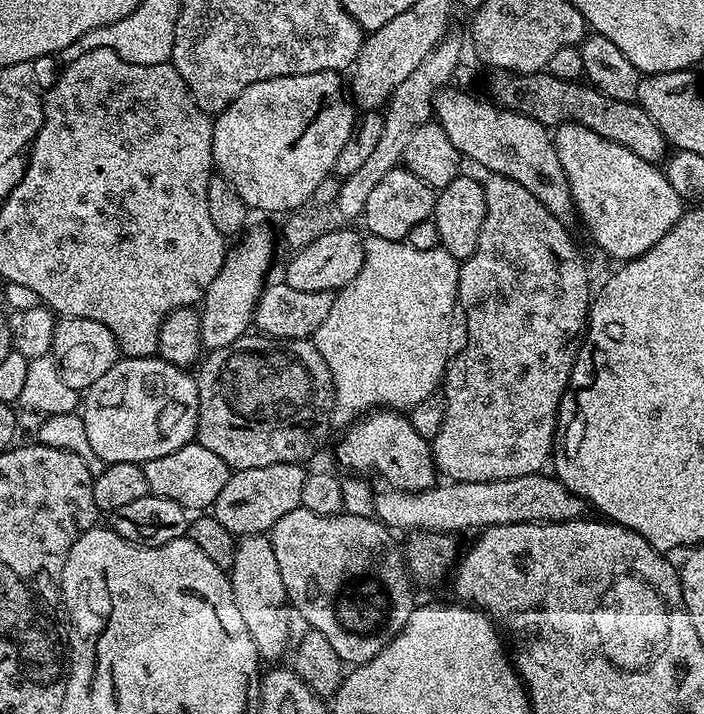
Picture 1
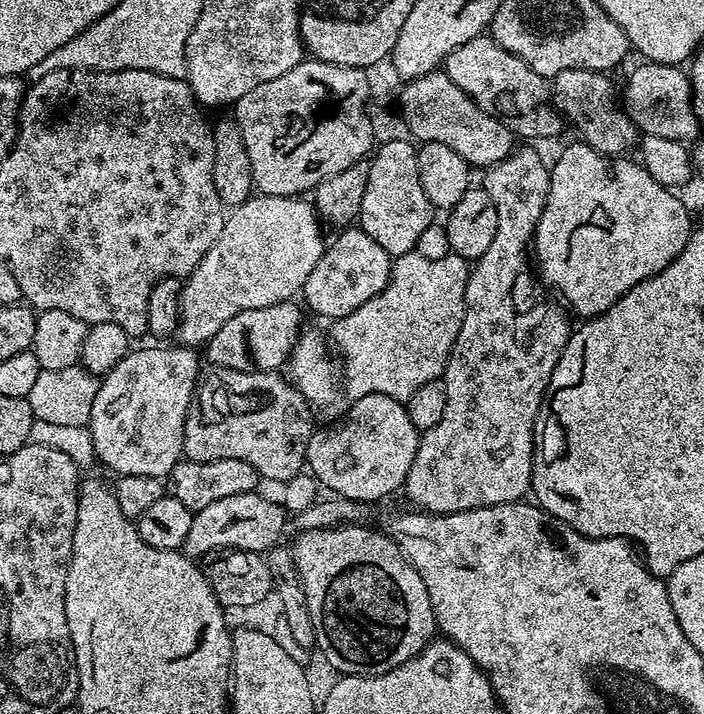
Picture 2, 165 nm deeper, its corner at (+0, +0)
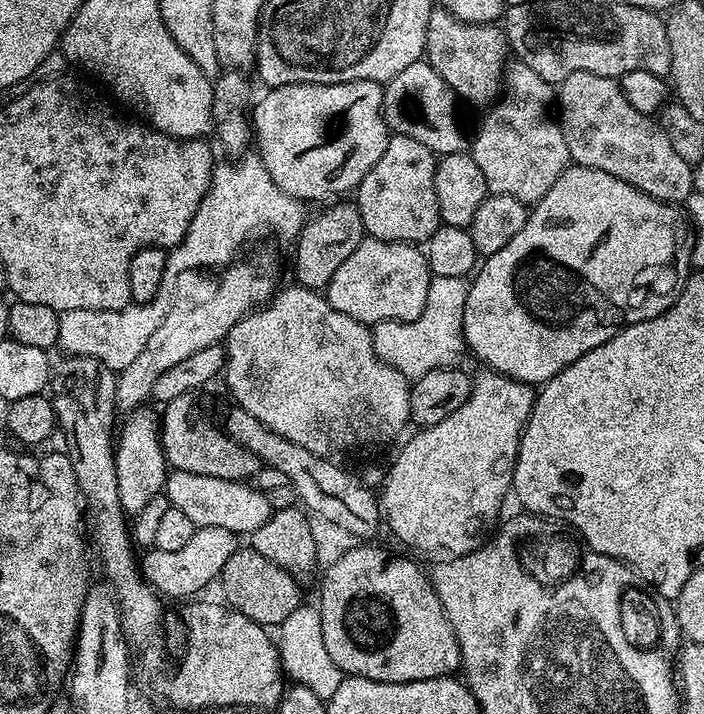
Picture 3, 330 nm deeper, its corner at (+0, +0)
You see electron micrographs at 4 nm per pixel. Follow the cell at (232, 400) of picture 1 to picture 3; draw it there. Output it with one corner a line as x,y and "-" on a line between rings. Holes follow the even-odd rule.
187,392
163,405
162,415
159,417
160,445
168,459
169,469
190,474
206,474
210,478
251,481
262,467
260,460
250,454
250,450
232,443
232,439
217,425
215,428
196,399
193,393

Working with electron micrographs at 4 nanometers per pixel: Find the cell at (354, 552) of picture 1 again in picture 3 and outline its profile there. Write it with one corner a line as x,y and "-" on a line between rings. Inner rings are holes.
352,548
325,570
318,603
322,637
327,653
344,674
405,684
426,678
442,678
461,671
460,647
442,602
432,589
431,579
415,559
407,559
387,556
380,548

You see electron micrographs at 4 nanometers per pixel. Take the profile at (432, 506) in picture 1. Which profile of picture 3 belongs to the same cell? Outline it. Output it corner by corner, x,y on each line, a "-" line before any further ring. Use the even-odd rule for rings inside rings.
169,471
166,495
169,505
182,510
182,514
187,514
190,522
194,522
197,528
222,526
222,530
230,530
237,534
250,534
258,530
258,526
269,520
274,511
268,501
267,492
259,490
251,483
210,478
206,474

